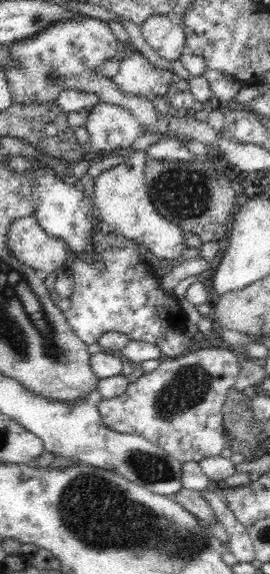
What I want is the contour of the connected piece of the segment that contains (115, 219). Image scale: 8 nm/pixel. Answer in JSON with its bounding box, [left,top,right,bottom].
[91,150,185,263]

